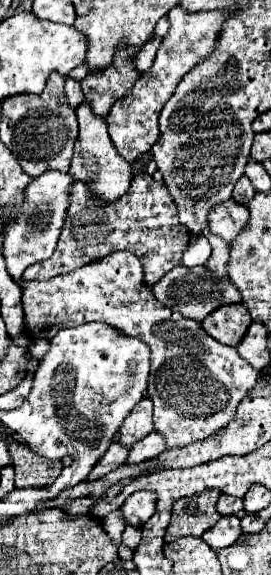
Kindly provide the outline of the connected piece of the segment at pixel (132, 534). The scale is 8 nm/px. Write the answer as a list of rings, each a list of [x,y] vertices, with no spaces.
[[[127,526],[125,528],[125,532],[123,532],[123,544],[125,546],[129,546],[133,550],[135,546],[139,546],[139,538],[141,538],[141,530],[139,528],[135,528],[135,526]]]

